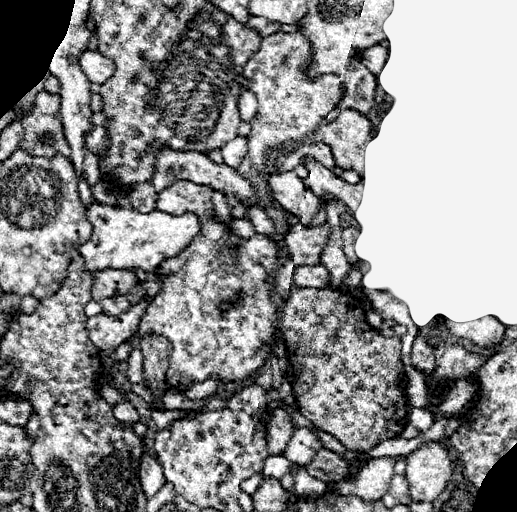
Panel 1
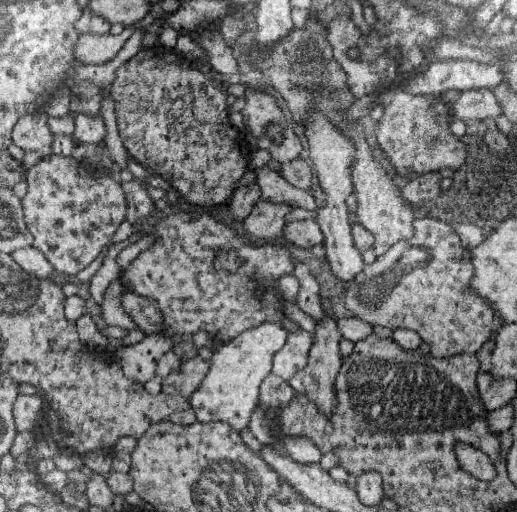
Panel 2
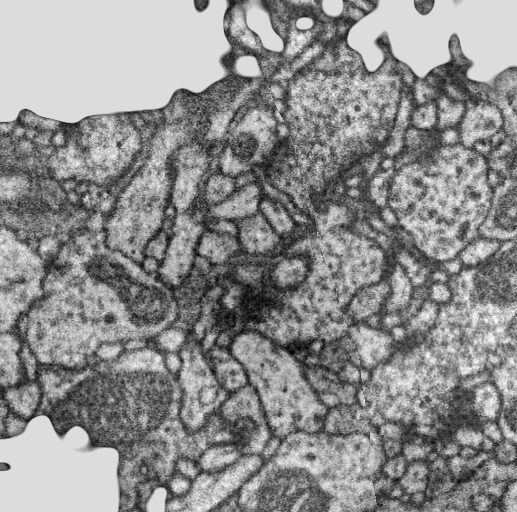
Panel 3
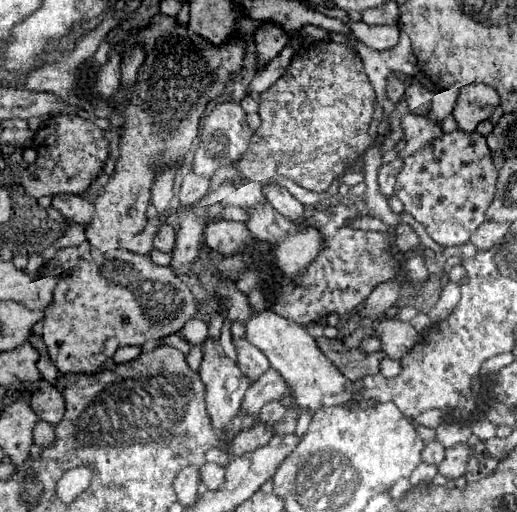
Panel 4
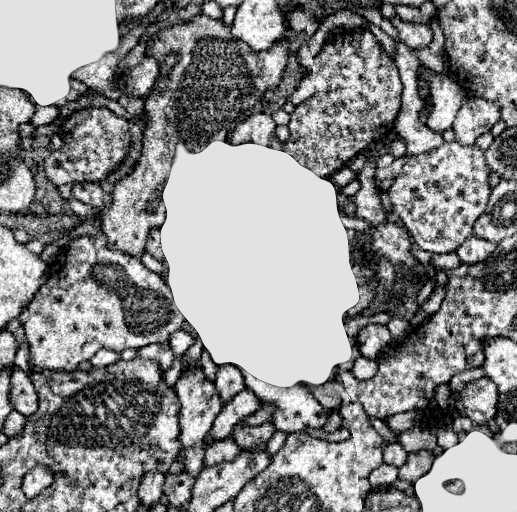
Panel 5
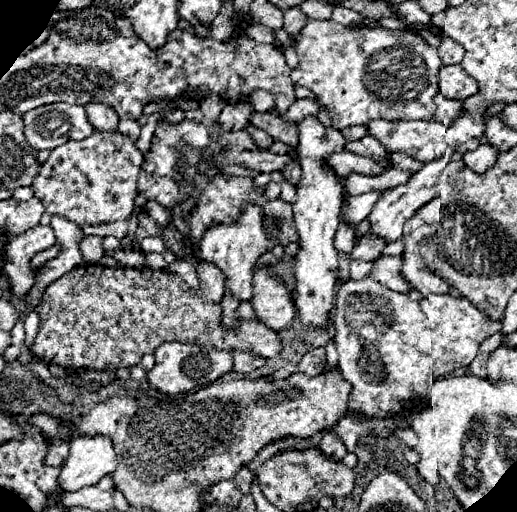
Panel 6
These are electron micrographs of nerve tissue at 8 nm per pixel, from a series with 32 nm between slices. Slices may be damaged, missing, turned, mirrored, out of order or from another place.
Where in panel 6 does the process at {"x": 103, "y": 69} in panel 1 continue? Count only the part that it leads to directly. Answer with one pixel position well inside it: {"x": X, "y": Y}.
{"x": 479, "y": 160}

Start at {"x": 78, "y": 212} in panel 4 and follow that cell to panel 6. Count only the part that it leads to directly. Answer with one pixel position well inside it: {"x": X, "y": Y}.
{"x": 331, "y": 446}

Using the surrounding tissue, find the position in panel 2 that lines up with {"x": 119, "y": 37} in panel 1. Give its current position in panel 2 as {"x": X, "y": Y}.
{"x": 407, "y": 483}

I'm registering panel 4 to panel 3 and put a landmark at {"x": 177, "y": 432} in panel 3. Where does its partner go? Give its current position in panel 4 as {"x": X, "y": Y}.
{"x": 206, "y": 424}

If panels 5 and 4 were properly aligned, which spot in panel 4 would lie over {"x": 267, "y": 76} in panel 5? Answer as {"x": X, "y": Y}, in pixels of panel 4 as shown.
{"x": 231, "y": 64}

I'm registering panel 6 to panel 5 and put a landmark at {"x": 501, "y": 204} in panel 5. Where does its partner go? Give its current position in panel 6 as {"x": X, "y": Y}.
{"x": 51, "y": 133}

